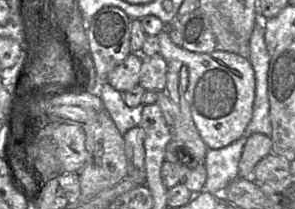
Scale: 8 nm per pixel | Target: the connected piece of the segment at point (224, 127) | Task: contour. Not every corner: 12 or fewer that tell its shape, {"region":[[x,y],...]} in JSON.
{"region":[[158,35],[159,54],[187,67],[185,99],[209,149],[252,119],[247,58],[195,53]]}

